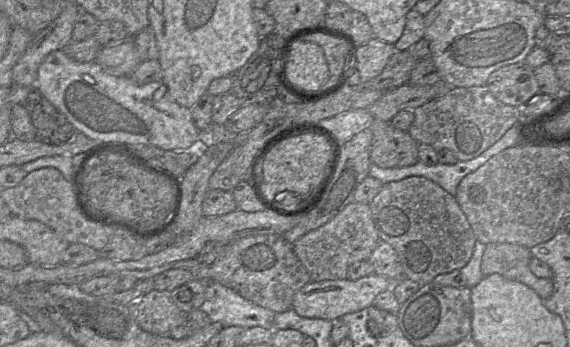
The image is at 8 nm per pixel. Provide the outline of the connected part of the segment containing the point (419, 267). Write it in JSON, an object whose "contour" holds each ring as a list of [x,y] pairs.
{"contour":[[[422,176],[383,184],[369,203],[380,241],[391,245],[402,265],[402,277],[424,286],[440,275],[460,270],[470,260],[476,237],[455,196]]]}

